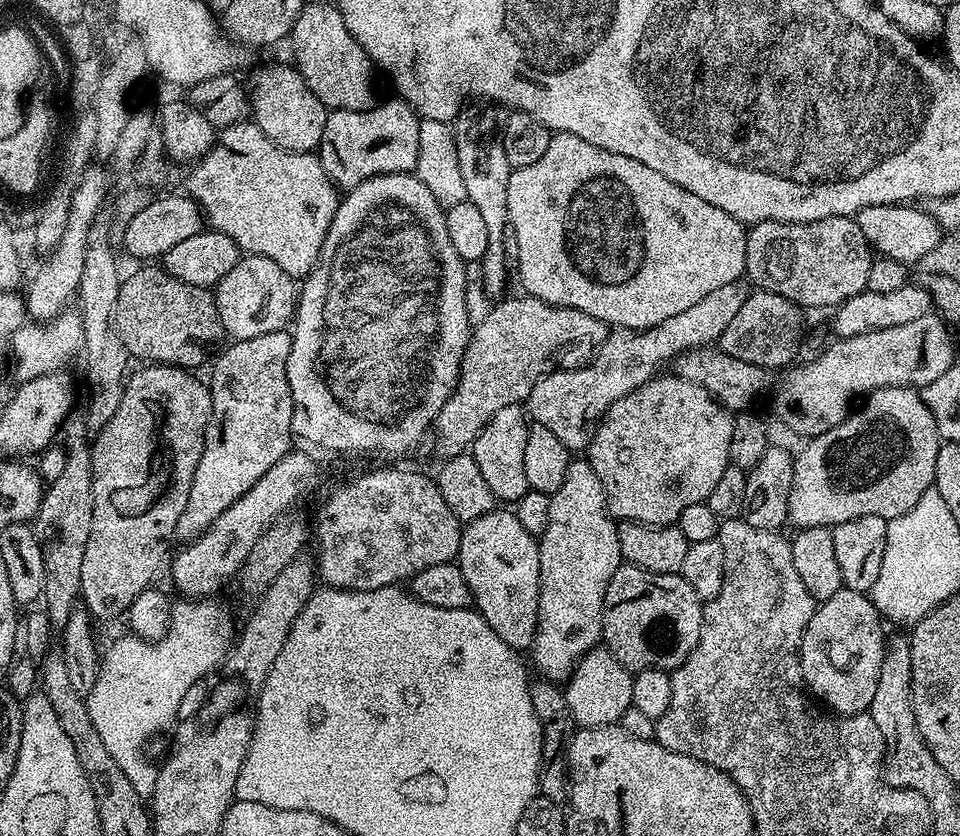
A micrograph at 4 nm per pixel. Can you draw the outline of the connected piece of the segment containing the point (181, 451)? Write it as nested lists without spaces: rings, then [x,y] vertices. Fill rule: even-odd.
[[[153,363],[144,366],[141,372],[134,371],[127,377],[126,387],[122,394],[122,400],[114,418],[106,423],[105,428],[94,438],[92,450],[92,493],[94,494],[94,518],[90,526],[90,542],[86,542],[86,555],[82,558],[82,578],[80,579],[80,600],[83,607],[91,613],[97,621],[116,620],[129,611],[135,599],[143,591],[153,587],[156,571],[165,567],[169,559],[168,539],[171,541],[176,535],[178,517],[186,506],[186,498],[190,498],[190,482],[194,482],[194,470],[198,470],[198,458],[202,458],[204,449],[204,436],[208,432],[208,426],[212,419],[212,389],[204,384],[187,368],[177,368],[170,364]]]

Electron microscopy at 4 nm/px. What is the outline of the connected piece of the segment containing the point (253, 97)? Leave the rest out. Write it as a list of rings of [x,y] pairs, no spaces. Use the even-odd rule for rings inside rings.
[[[291,63],[264,64],[249,74],[246,87],[251,119],[270,142],[287,152],[315,153],[319,149],[329,109],[316,97],[314,90],[306,86],[295,66]]]

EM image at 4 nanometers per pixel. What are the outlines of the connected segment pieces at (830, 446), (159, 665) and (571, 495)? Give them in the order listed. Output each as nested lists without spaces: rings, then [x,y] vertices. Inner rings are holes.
[[[880,388],[877,392],[869,392],[864,404],[860,409],[849,411],[848,417],[838,426],[834,426],[834,430],[826,430],[826,434],[811,437],[807,441],[808,444],[799,453],[794,456],[794,480],[792,489],[790,490],[790,502],[788,503],[788,518],[797,529],[802,528],[826,528],[835,526],[842,522],[850,522],[850,518],[862,518],[862,514],[878,514],[878,518],[883,520],[893,520],[902,514],[906,514],[906,510],[910,510],[918,502],[918,498],[922,498],[922,494],[926,494],[926,490],[934,485],[934,465],[938,462],[938,450],[941,446],[940,431],[934,422],[934,414],[930,412],[923,395],[917,389],[911,388]]]
[[[184,598],[181,599],[181,604],[179,602],[173,603],[172,605],[172,621],[169,623],[168,632],[165,633],[163,637],[159,640],[154,640],[151,642],[146,642],[146,640],[135,634],[127,634],[128,636],[120,636],[108,649],[103,649],[102,652],[102,661],[100,662],[100,672],[97,674],[97,682],[94,684],[94,688],[90,690],[88,695],[86,695],[86,701],[88,705],[88,710],[90,714],[90,719],[94,722],[94,727],[98,730],[99,737],[102,738],[103,745],[106,746],[106,749],[112,748],[112,752],[116,752],[116,756],[124,756],[124,760],[120,760],[118,766],[122,768],[122,771],[130,779],[130,783],[136,784],[135,790],[140,788],[138,794],[141,796],[143,792],[146,792],[150,798],[154,794],[154,784],[152,782],[152,773],[158,770],[157,765],[153,763],[151,759],[149,760],[140,760],[140,753],[144,749],[139,751],[136,750],[136,744],[140,744],[140,740],[144,740],[144,736],[151,739],[148,732],[152,732],[152,728],[158,729],[159,733],[163,733],[164,729],[160,726],[164,726],[164,720],[169,720],[170,716],[175,721],[175,716],[172,715],[172,704],[176,704],[176,700],[182,702],[182,698],[186,698],[186,692],[184,688],[190,690],[190,685],[188,685],[188,668],[192,668],[192,664],[217,664],[219,665],[222,659],[222,651],[220,652],[220,643],[223,642],[224,636],[228,636],[232,632],[232,616],[223,608],[220,604],[215,604],[217,601],[212,598]]]
[[[569,459],[562,486],[551,495],[550,526],[538,537],[540,545],[540,593],[538,622],[530,655],[541,677],[567,681],[576,663],[601,643],[604,634],[606,586],[621,566],[617,521],[608,515],[598,474],[587,459]]]

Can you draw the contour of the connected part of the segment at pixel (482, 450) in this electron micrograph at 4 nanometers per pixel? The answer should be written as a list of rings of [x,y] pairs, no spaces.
[[[519,404],[506,406],[506,410],[498,410],[494,418],[476,435],[470,454],[474,462],[478,462],[478,470],[482,470],[482,478],[490,485],[497,501],[514,502],[522,498],[522,494],[530,491],[526,482],[526,438],[530,427],[529,417]]]

